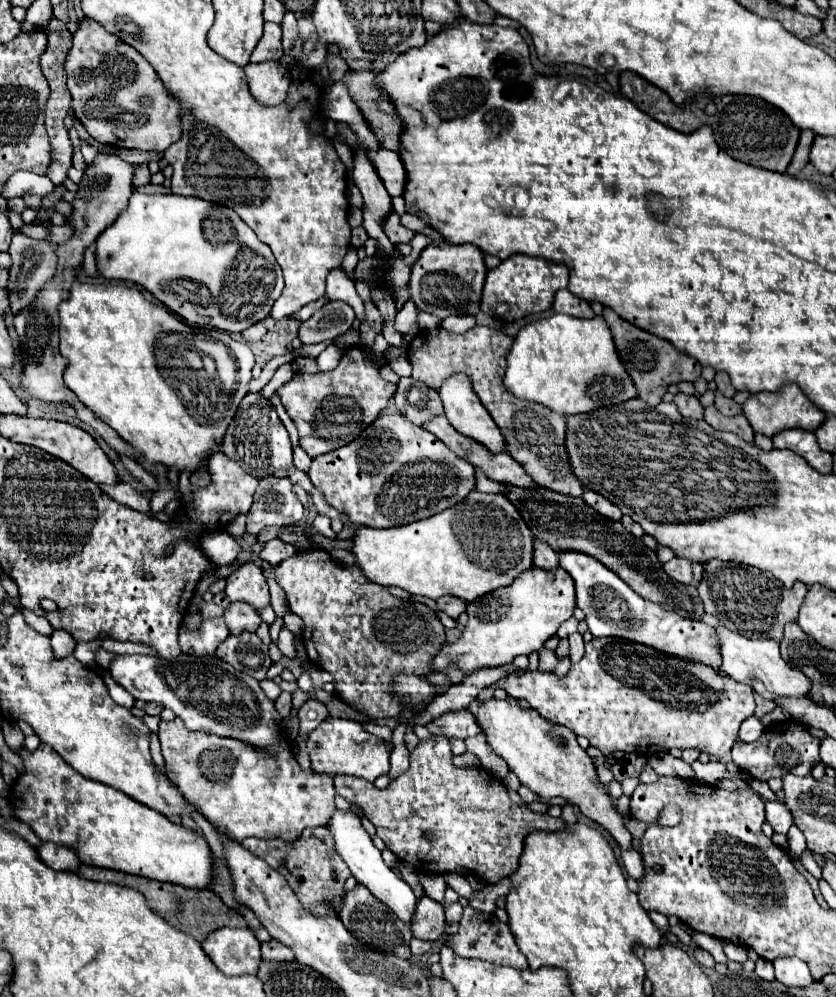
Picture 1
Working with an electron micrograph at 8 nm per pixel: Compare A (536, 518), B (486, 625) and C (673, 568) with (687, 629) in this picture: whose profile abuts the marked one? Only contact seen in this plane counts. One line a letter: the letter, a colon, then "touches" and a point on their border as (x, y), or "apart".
A: touches (629, 585)
B: touches (572, 582)
C: apart

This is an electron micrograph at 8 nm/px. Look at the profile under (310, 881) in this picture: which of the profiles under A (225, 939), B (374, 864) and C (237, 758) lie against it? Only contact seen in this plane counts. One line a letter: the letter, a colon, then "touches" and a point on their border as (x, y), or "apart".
A: apart
B: touches (336, 851)
C: touches (279, 838)

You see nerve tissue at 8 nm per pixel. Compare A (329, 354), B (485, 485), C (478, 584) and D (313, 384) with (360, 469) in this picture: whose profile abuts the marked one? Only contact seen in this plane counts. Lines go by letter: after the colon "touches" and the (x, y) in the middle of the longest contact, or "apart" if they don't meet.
A: apart
B: touches (475, 479)
C: touches (420, 519)
D: touches (350, 441)

